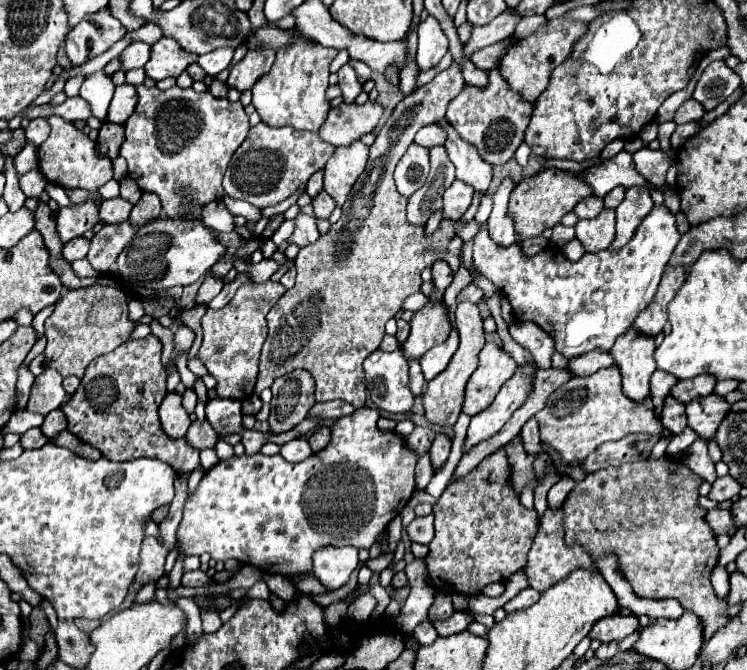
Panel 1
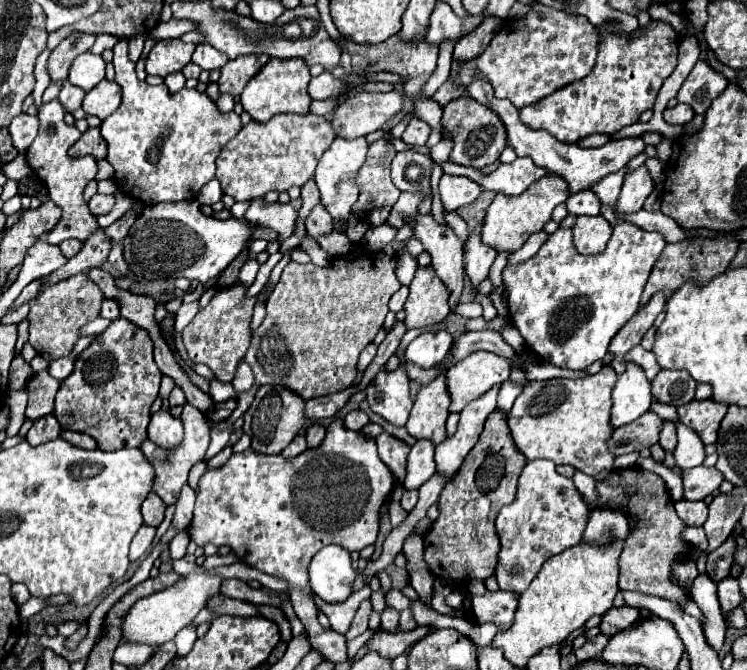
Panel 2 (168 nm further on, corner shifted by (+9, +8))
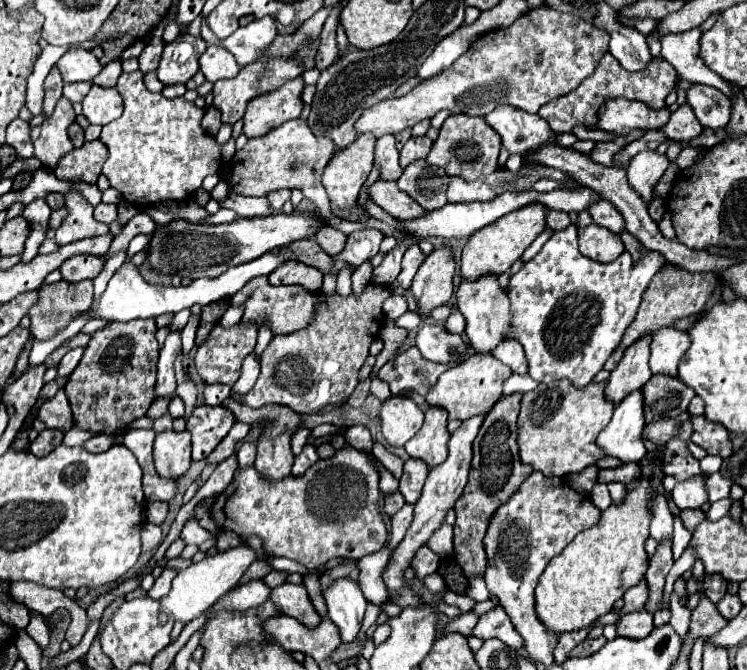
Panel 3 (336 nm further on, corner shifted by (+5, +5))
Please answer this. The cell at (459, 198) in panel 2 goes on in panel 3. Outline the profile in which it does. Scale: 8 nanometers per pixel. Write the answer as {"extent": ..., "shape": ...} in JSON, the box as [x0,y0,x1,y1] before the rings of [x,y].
{"extent":[447,179,495,203],"shape":[[[451,179],[447,187],[447,199],[451,203],[471,203],[471,201],[491,201],[495,193],[487,187],[485,181],[465,181],[465,179]]]}

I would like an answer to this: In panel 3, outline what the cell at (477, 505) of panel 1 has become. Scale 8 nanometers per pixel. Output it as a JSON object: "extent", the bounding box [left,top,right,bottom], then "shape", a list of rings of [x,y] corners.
{"extent":[453,395,531,577],"shape":[[[509,395],[501,397],[493,409],[487,413],[479,435],[473,441],[473,463],[469,471],[469,481],[465,485],[463,495],[455,503],[457,521],[453,525],[453,549],[455,549],[455,561],[463,569],[465,577],[485,575],[487,571],[487,553],[483,551],[483,535],[489,527],[491,515],[495,513],[495,507],[501,507],[505,499],[511,499],[515,491],[521,487],[523,479],[531,475],[531,467],[525,463],[519,463],[519,445],[515,439],[517,431],[517,415],[519,415],[519,403],[521,395]]]}

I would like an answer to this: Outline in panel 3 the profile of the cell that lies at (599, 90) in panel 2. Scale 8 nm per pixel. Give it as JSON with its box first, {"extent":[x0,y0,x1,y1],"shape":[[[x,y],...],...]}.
{"extent":[537,53,677,133],"shape":[[[607,53],[601,58],[595,73],[591,77],[587,77],[575,91],[543,105],[537,115],[543,117],[555,133],[571,133],[577,125],[583,125],[587,129],[597,129],[597,117],[599,117],[597,111],[607,99],[625,97],[625,99],[641,101],[651,109],[663,109],[665,107],[665,97],[673,91],[675,83],[677,83],[677,71],[663,57],[653,57],[651,63],[643,71],[633,71],[631,73],[631,71],[623,71],[621,63],[611,53]]]}

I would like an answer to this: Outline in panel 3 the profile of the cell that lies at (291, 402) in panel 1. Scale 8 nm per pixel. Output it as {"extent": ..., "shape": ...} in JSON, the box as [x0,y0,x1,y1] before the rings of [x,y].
{"extent":[233,403,303,481],"shape":[[[271,403],[267,407],[261,407],[261,409],[251,409],[251,407],[245,407],[245,405],[237,405],[233,415],[241,423],[259,425],[261,427],[261,435],[255,441],[255,445],[257,445],[255,469],[259,469],[259,473],[267,475],[273,481],[283,479],[285,475],[289,475],[291,473],[291,465],[293,465],[291,435],[295,435],[295,431],[303,425],[303,417],[295,415],[295,411],[291,411],[291,407],[279,407],[275,403]]]}

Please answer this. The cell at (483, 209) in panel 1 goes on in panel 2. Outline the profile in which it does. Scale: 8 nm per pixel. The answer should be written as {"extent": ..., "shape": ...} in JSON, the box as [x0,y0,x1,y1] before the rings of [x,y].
{"extent":[503,222,665,370],"shape":[[[619,222],[613,228],[613,236],[603,254],[583,256],[573,246],[571,228],[557,228],[553,234],[549,234],[547,242],[539,248],[539,252],[533,258],[517,266],[505,266],[503,282],[507,290],[509,318],[511,324],[523,336],[525,348],[539,360],[569,370],[585,370],[593,362],[601,360],[607,354],[611,338],[637,312],[643,286],[663,246],[665,240],[659,236],[659,232],[643,232],[641,228],[635,228],[627,222]]]}

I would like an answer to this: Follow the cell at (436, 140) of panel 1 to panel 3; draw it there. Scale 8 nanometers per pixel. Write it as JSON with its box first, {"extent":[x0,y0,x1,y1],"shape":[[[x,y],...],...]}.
{"extent":[401,135,433,167],"shape":[[[421,135],[421,137],[411,137],[403,149],[401,149],[401,167],[407,167],[411,161],[415,159],[425,159],[429,155],[429,149],[433,147],[433,141],[427,137],[427,135]]]}

